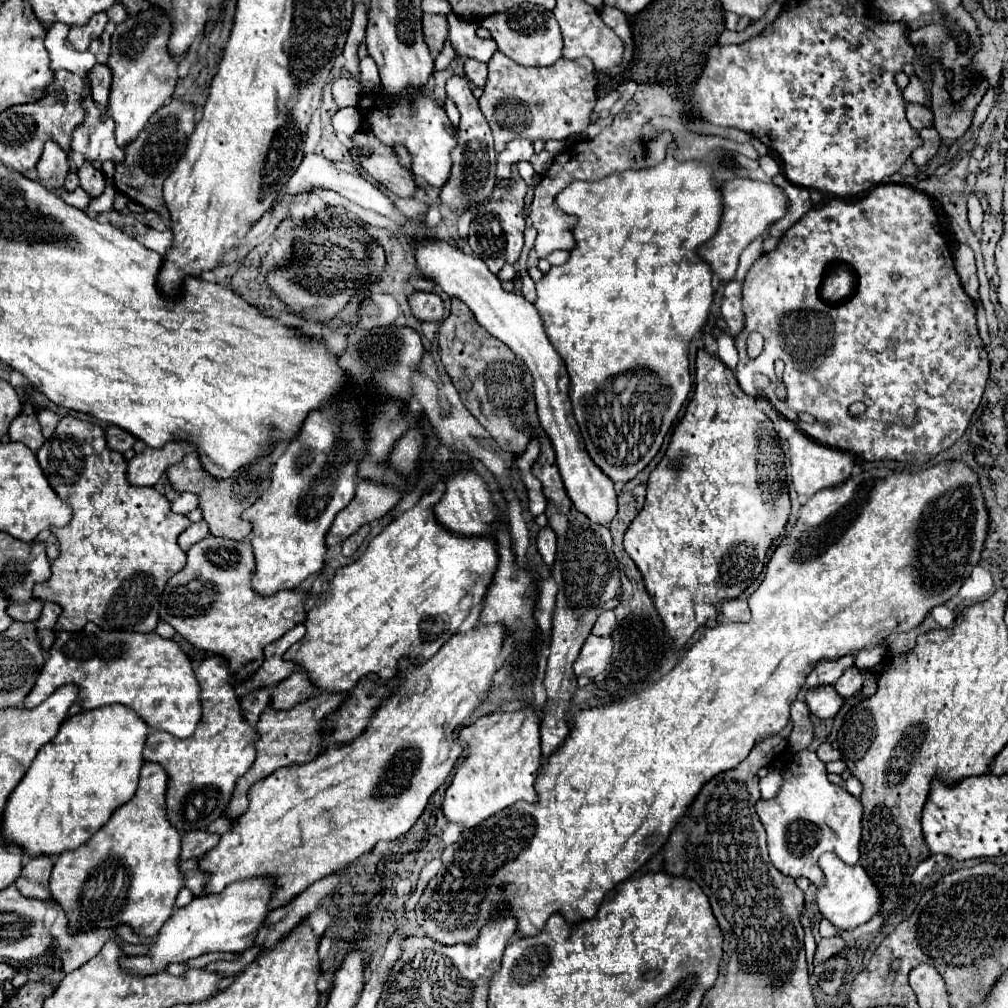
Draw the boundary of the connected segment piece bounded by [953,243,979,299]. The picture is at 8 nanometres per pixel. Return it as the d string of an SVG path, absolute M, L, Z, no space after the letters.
M959 245L957 251L953 253L953 259L955 259L955 267L957 267L957 273L961 277L961 283L965 287L965 291L969 293L971 299L977 297L977 269L975 269L975 257L973 257L973 251L971 247L967 245Z

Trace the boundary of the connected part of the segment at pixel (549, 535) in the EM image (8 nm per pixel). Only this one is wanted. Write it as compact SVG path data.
M551 527L541 529L539 535L537 535L537 549L539 549L539 553L541 553L541 557L547 565L553 565L555 541L557 541L557 537L555 537L555 531Z

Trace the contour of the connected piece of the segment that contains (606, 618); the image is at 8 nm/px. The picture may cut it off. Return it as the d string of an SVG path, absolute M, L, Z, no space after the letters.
M603 611L603 613L597 617L591 633L593 633L593 635L611 635L611 633L615 631L615 625L617 625L617 623L615 623L615 613L613 613L613 611Z

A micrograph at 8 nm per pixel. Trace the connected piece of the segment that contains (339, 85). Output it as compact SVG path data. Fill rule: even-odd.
M339 77L333 81L333 97L339 107L357 105L357 101L363 97L363 87L353 77Z

